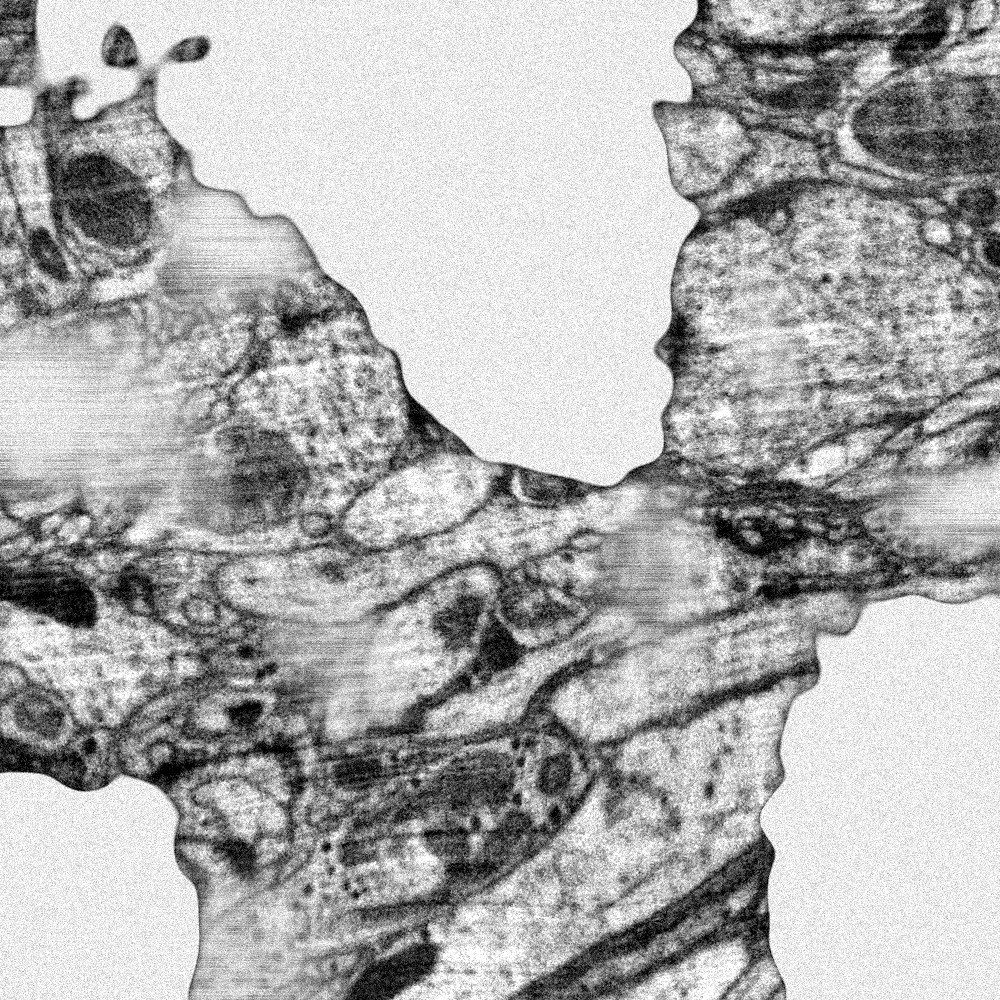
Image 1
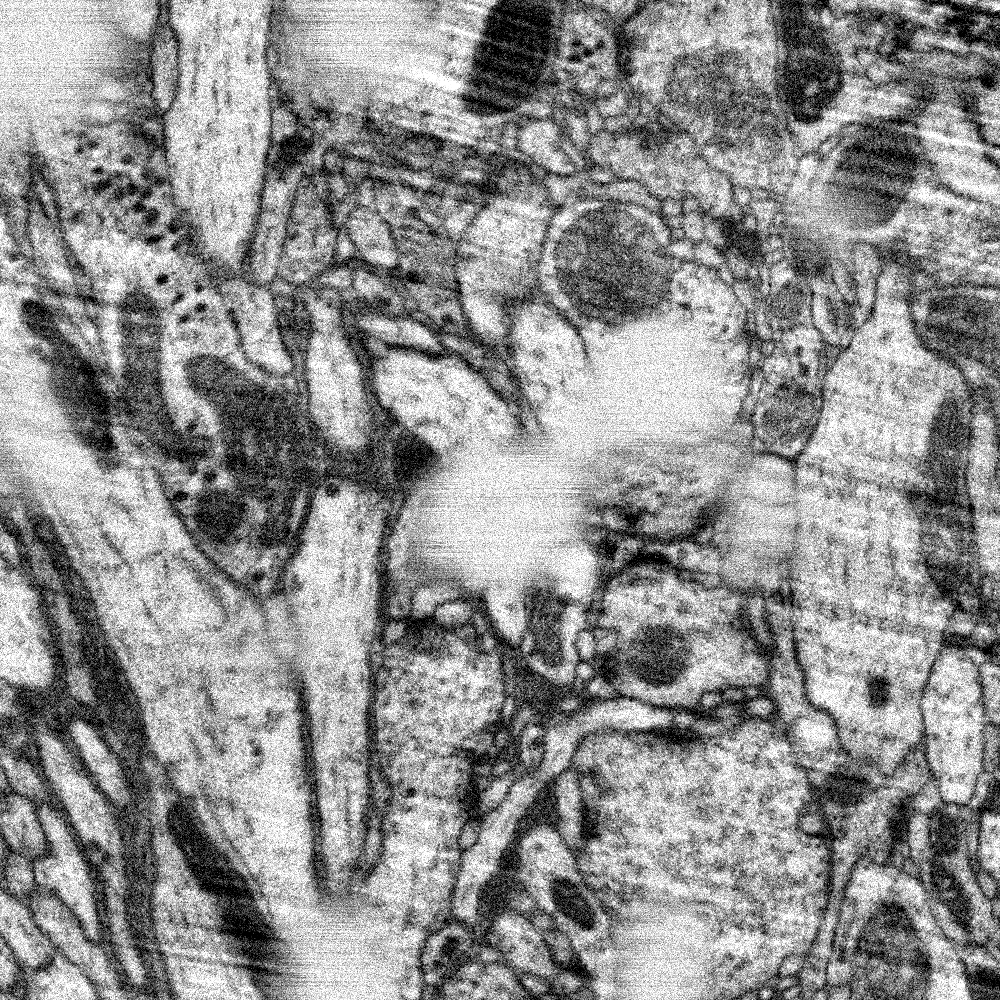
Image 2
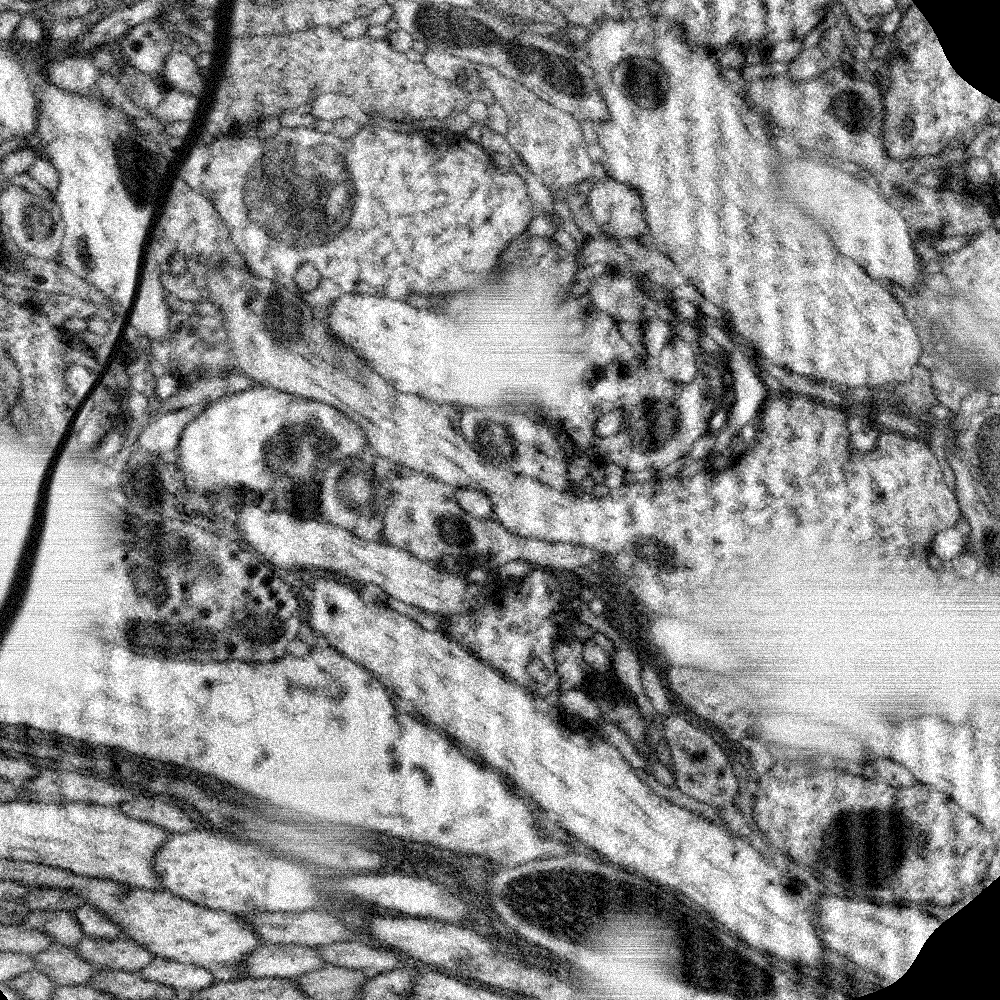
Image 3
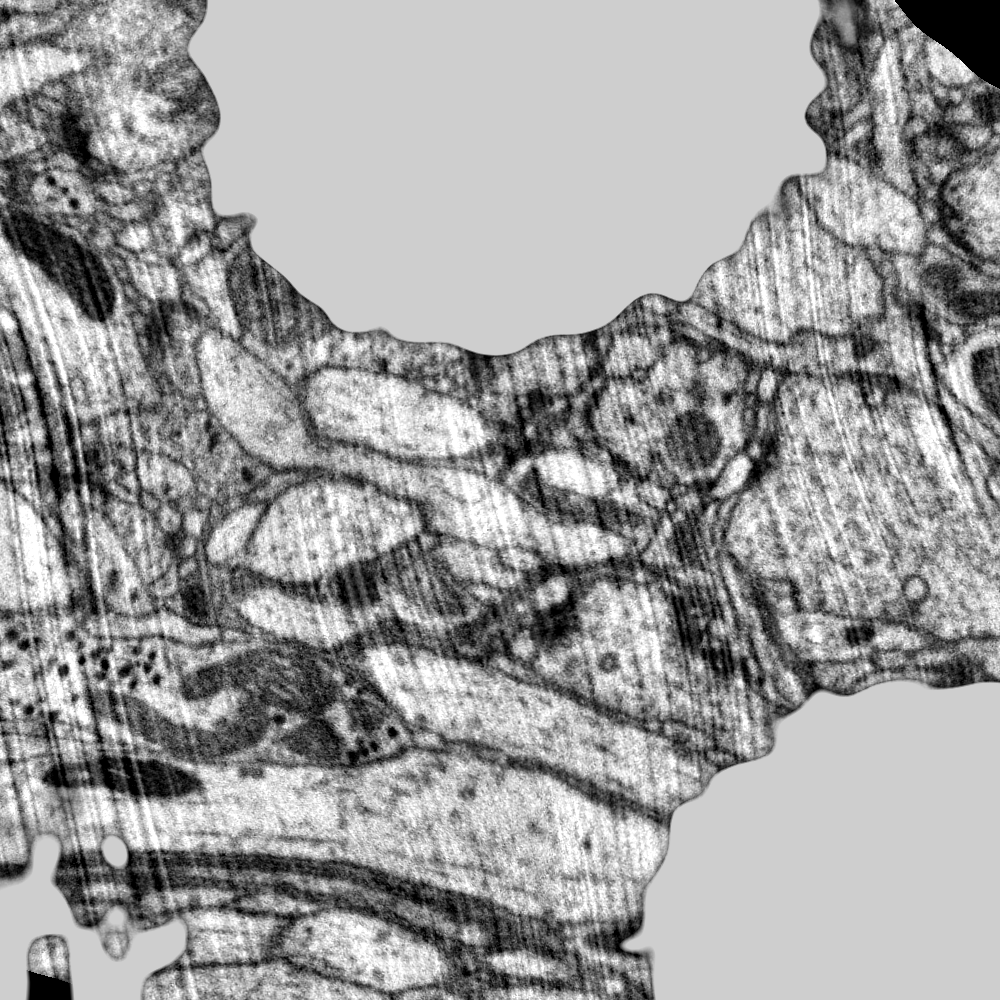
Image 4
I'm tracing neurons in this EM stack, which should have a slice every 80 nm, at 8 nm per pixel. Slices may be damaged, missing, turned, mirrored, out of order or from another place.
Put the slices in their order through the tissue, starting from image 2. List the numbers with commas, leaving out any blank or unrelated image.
2, 4, 1, 3

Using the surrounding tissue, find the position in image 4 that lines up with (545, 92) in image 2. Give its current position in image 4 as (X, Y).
(102, 248)

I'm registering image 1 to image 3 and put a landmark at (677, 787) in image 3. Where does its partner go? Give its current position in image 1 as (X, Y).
(888, 559)

